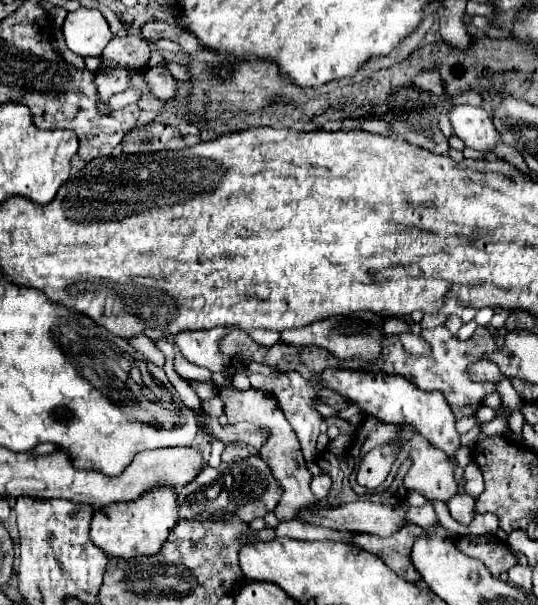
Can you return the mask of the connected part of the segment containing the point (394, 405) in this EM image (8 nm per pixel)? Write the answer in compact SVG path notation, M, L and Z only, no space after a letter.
M324 370L322 386L336 390L348 400L356 402L366 414L376 416L382 422L392 424L410 424L418 434L424 434L436 448L444 450L448 456L456 456L460 448L460 434L456 432L456 418L450 412L450 404L442 392L422 392L404 376L372 374L372 372L354 372L354 370Z

